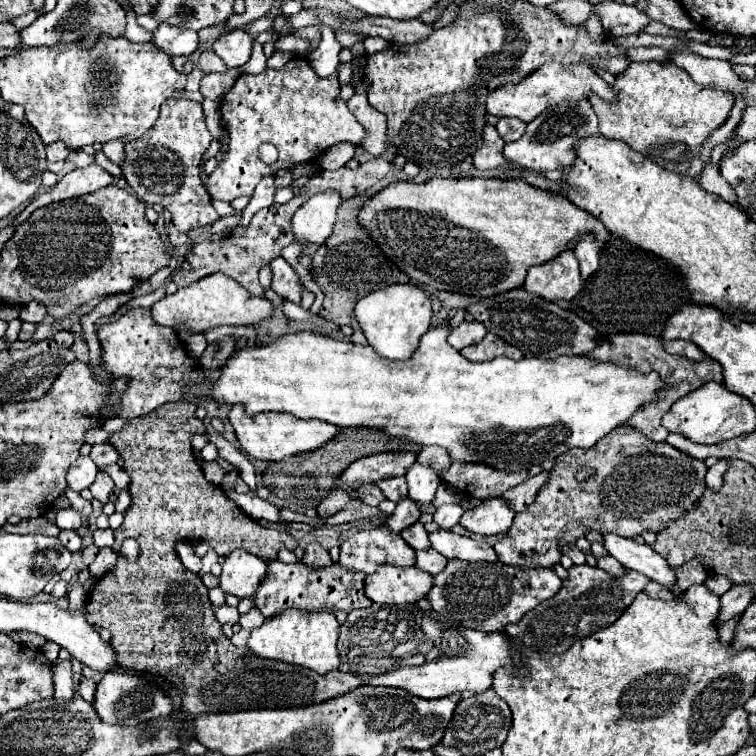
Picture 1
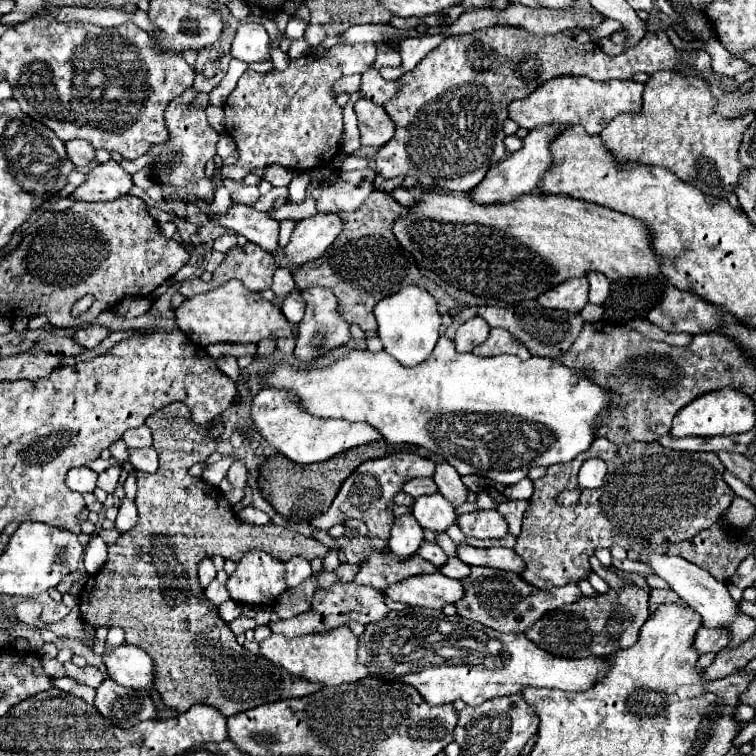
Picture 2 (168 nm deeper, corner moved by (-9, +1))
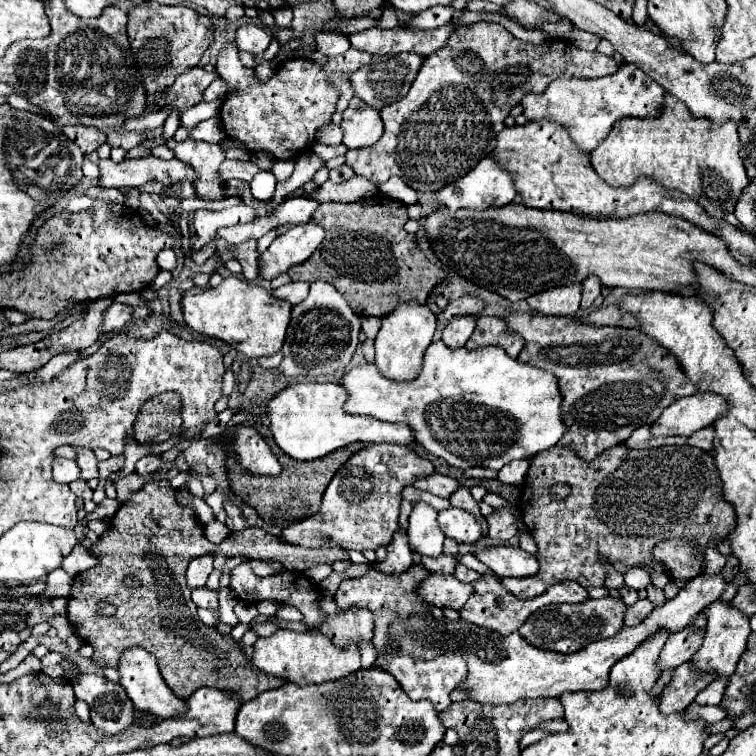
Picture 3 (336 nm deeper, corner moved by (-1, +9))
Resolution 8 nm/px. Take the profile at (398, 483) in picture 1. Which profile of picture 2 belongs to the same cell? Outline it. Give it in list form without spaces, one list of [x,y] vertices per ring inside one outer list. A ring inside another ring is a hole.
[[[410,479],[404,485],[404,493],[412,495],[414,499],[420,495],[430,495],[430,493],[438,493],[438,487],[434,483],[434,479]]]

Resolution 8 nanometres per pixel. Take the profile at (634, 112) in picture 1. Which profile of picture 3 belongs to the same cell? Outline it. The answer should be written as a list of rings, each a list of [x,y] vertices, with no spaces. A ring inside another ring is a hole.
[[[664,93],[664,105],[658,117],[624,117],[616,121],[616,127],[612,127],[610,135],[592,151],[592,167],[608,185],[614,187],[618,185],[628,187],[638,179],[638,175],[650,175],[664,187],[680,189],[682,193],[698,201],[708,211],[708,215],[722,219],[726,211],[734,211],[734,205],[742,189],[750,183],[742,159],[738,155],[738,149],[740,143],[736,121],[716,125],[710,119],[694,117],[682,101],[678,101],[670,93]]]

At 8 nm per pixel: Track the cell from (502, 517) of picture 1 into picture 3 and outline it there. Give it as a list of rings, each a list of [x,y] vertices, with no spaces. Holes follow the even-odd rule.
[[[444,509],[438,513],[438,525],[446,537],[456,539],[458,543],[476,543],[482,537],[480,521],[474,515],[468,515],[464,509]]]

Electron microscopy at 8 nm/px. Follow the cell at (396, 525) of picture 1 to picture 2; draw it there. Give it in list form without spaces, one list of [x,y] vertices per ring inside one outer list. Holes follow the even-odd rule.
[[[402,515],[396,519],[392,527],[388,547],[394,555],[406,561],[420,549],[422,541],[424,541],[424,531],[416,527],[416,519],[412,519],[412,515]]]

